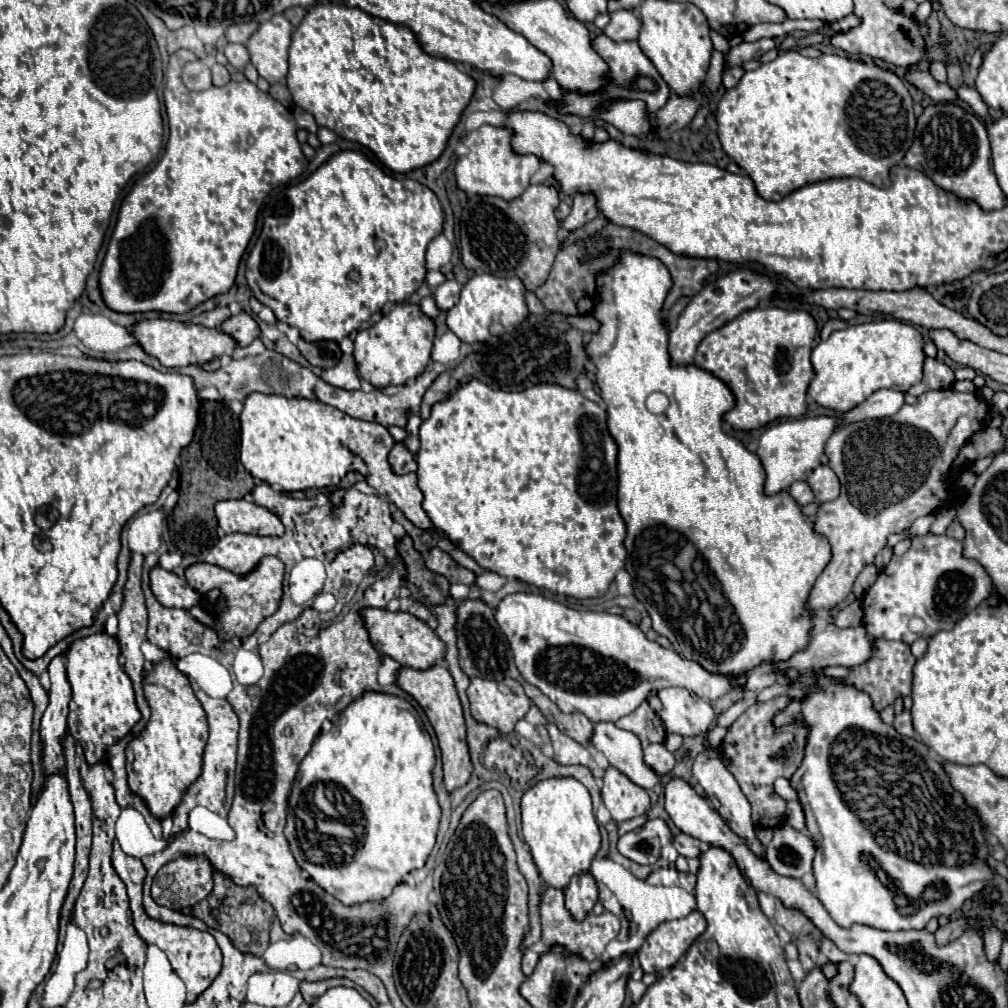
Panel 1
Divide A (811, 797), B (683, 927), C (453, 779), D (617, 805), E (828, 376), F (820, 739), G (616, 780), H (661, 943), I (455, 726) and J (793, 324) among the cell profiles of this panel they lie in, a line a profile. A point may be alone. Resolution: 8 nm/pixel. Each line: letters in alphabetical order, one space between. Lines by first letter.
A F
B H
C I
D G
E
J

